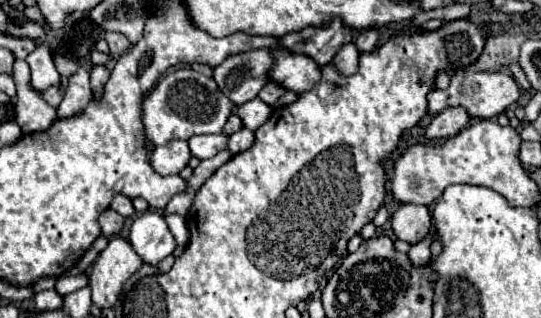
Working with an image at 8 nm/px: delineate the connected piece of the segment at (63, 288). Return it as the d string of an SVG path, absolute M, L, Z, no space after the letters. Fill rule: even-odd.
M78 274L78 276L60 276L56 280L56 286L54 290L60 294L60 296L66 296L68 292L74 292L74 290L80 290L88 284L88 278L86 274Z

